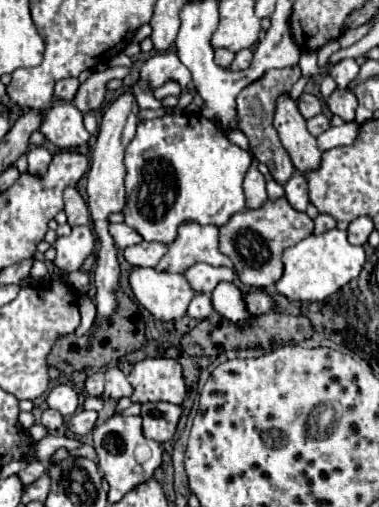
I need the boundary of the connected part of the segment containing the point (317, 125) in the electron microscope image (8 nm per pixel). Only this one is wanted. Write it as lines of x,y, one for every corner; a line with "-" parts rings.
317,114
317,116
313,116
313,118
307,120
307,130
309,130
313,136
323,134
327,128
329,128
329,120
325,118
325,114

